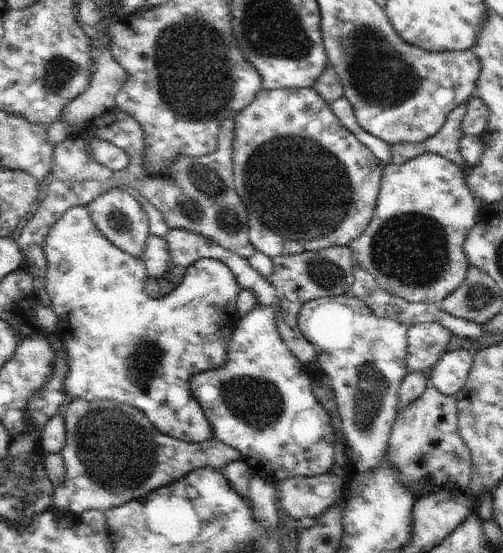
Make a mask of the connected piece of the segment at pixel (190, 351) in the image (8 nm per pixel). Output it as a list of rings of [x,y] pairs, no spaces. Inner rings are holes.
[[[87,205],[74,206],[50,227],[43,250],[47,261],[45,288],[52,302],[49,324],[66,344],[69,357],[67,401],[62,412],[76,398],[112,400],[140,409],[164,435],[193,444],[212,439],[210,422],[193,396],[189,381],[194,373],[216,369],[224,363],[228,342],[239,321],[237,297],[242,288],[232,270],[212,258],[198,260],[187,267],[182,283],[168,297],[152,299],[144,290],[147,275],[143,259],[118,249],[104,237],[94,225]]]

